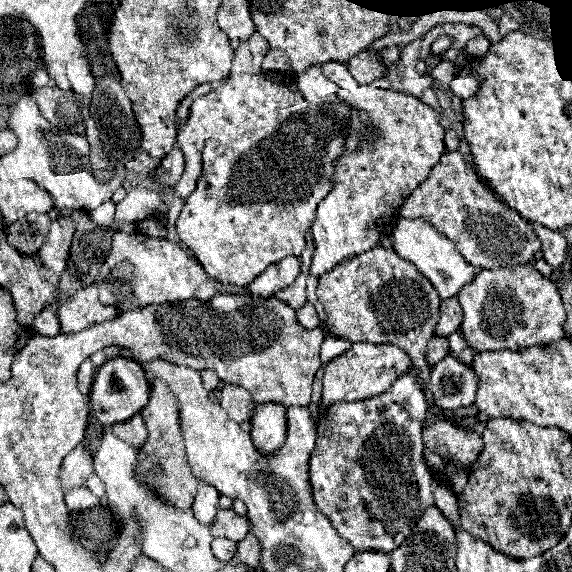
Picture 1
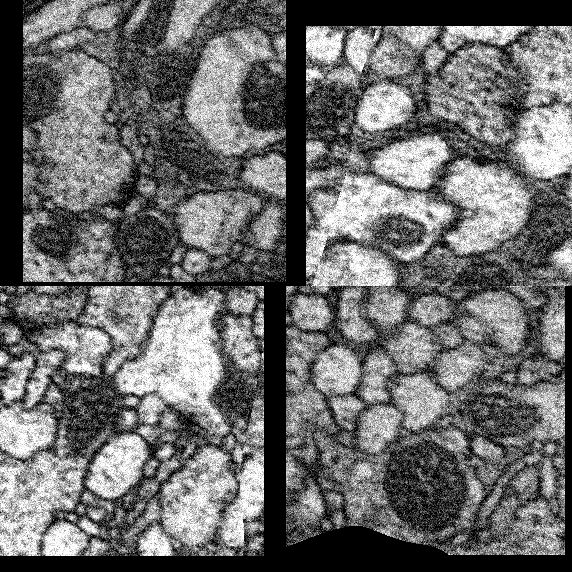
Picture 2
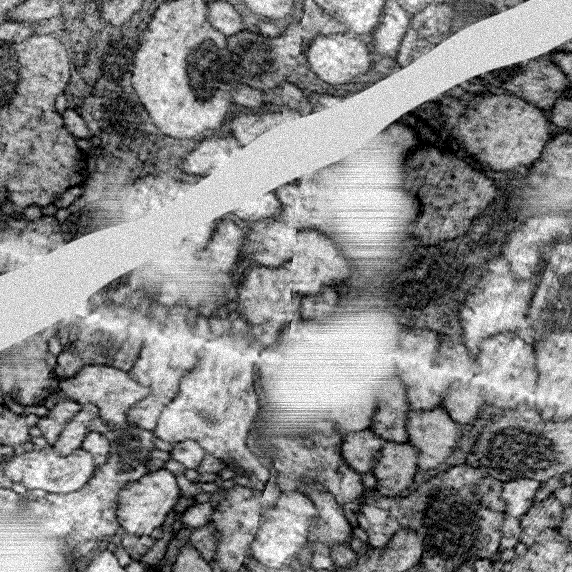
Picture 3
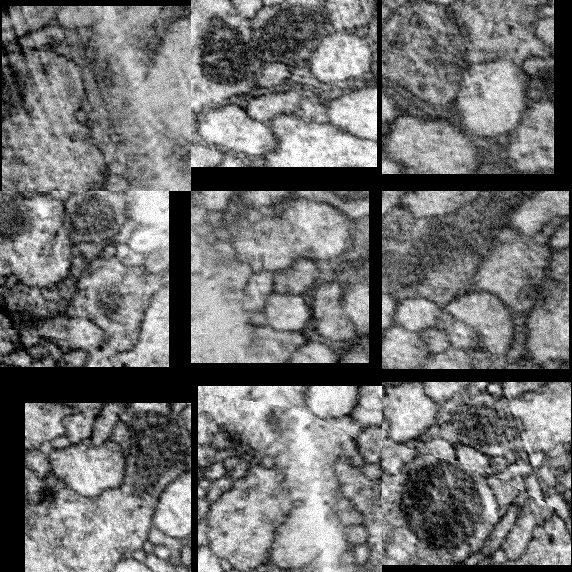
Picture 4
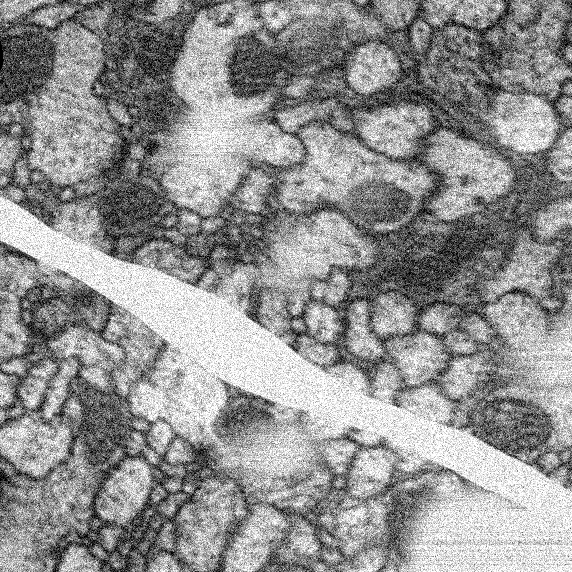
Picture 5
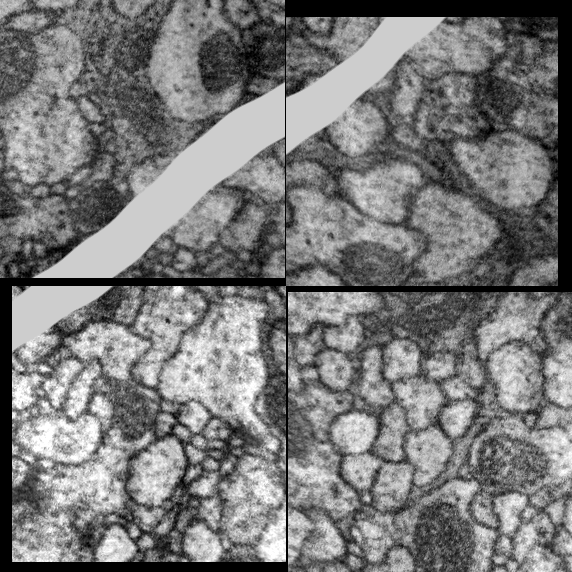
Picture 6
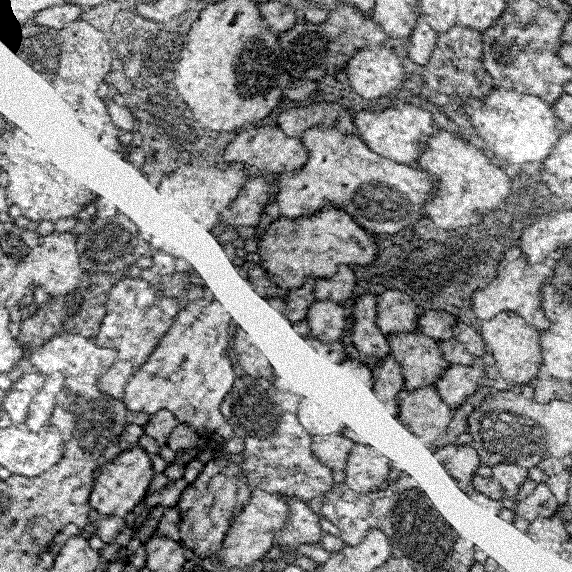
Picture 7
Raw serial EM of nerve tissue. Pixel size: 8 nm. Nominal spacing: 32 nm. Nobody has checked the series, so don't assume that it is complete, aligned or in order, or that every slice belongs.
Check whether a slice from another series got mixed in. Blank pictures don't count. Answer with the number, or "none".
1

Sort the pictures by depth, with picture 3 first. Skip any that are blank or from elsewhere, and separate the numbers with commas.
3, 6, 7, 5, 2, 4

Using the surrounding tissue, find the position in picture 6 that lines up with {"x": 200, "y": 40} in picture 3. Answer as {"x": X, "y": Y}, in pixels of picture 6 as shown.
{"x": 214, "y": 34}

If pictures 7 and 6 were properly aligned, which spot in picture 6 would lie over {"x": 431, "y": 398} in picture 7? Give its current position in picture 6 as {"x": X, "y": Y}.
{"x": 438, "y": 435}

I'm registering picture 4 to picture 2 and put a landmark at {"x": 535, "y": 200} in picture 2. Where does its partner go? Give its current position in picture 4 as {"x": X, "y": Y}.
{"x": 477, "y": 158}

